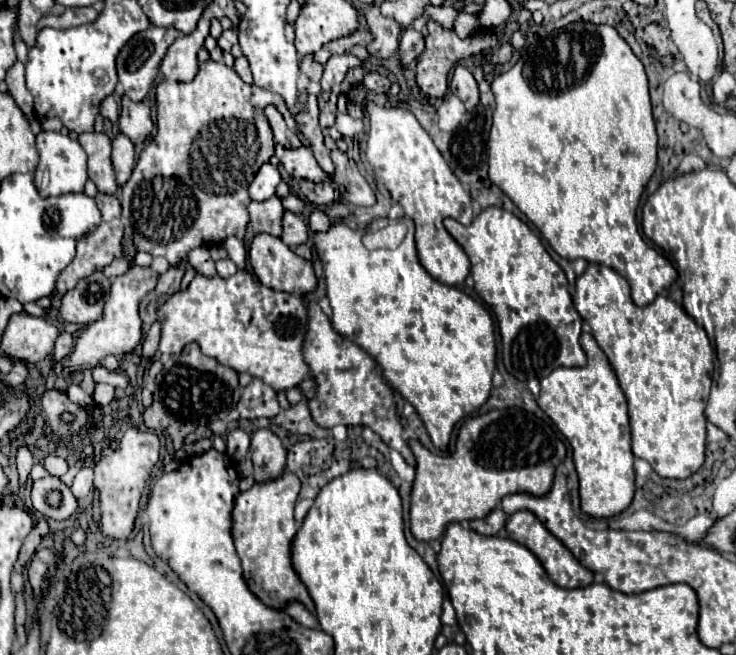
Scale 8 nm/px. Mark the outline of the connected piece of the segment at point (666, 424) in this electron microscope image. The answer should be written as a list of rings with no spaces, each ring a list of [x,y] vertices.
[[[590,264],[586,272],[576,280],[574,306],[578,314],[592,328],[592,336],[608,356],[620,388],[628,400],[630,414],[631,450],[634,456],[644,458],[662,478],[684,480],[692,476],[704,464],[706,450],[706,416],[704,408],[710,392],[710,370],[714,370],[714,350],[708,334],[702,326],[686,314],[686,310],[670,300],[658,296],[648,306],[636,306],[630,298],[626,280],[608,266]]]

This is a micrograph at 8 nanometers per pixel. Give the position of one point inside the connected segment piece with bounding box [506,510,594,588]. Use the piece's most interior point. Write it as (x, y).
(523, 527)

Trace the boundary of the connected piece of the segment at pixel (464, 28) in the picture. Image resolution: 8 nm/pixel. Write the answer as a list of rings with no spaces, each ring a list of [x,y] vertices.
[[[466,12],[459,13],[453,25],[454,31],[462,39],[480,28],[481,24],[478,18]]]

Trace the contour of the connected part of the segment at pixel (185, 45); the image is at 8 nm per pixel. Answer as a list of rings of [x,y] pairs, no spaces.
[[[202,18],[200,26],[192,34],[180,34],[172,48],[168,48],[160,74],[168,80],[178,80],[178,82],[190,82],[196,72],[198,72],[198,52],[204,46],[206,40],[206,24],[212,18]]]

